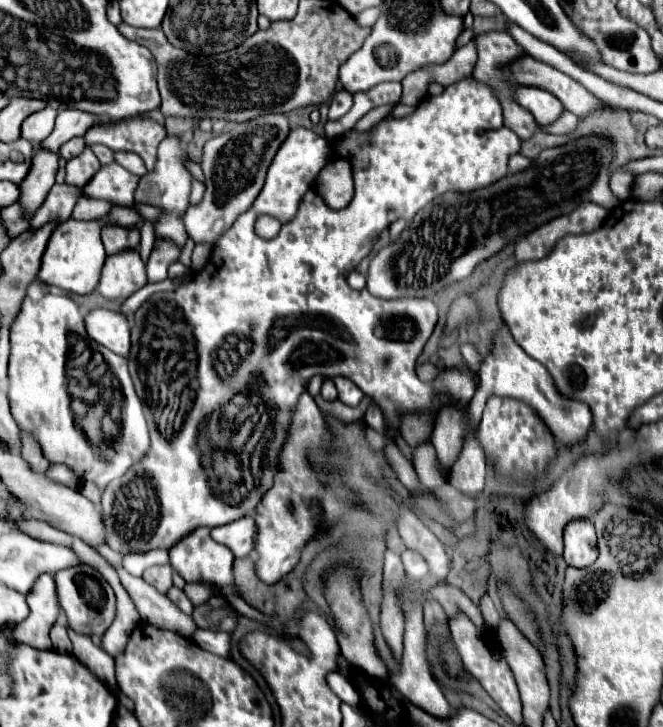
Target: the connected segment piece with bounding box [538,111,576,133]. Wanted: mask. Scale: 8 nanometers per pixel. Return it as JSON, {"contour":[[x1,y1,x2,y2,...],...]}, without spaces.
{"contour":[[562,111,562,115,554,123,546,125,546,127,538,125,538,129,544,131,544,133,570,133,574,127,576,127,576,117,572,113,568,113,568,111]]}

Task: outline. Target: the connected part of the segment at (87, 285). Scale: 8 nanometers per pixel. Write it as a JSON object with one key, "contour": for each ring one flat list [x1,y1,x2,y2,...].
{"contour":[[106,216,100,221,68,219,64,223,60,223,60,229,56,229,52,233,48,247,42,255,42,267,38,271,38,279,46,285,58,287,68,293,76,293,76,295,92,293,98,287,100,271,102,271,102,265,106,259,106,251,104,251,102,239,100,239,100,229,107,223]]}

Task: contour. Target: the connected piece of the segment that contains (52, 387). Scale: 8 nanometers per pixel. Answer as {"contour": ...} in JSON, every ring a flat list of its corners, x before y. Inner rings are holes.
{"contour":[[48,293,46,297,42,297,36,303,22,303,20,313,16,315,16,321,10,327,10,359,8,359,8,401,10,401,10,413,16,419,18,427,22,431,26,431,42,449,42,455,50,461,50,463,64,463,66,467,70,467,74,471,74,475,82,481,92,481,98,485,100,491,104,491,104,487,116,479,122,477,132,465,136,465,144,453,148,451,148,427,146,427,146,419,142,415,142,403,134,391,130,373,128,373,128,361,108,349,104,349,102,345,98,345,96,341,88,339,86,329,84,329,84,317,78,311,78,305,60,293],[72,337,80,337,86,343,92,343,92,349,100,351,100,355,104,357,104,361,108,361,108,369,112,369,112,373,118,375,120,381,120,389,124,389,124,417,120,421,120,437,118,441,112,443,112,459,106,461,104,457,96,457,96,449,92,449,92,443,88,441,88,437,84,437,84,431,80,427,74,425,72,419,72,409,70,409,70,397,68,397,68,381,66,381,66,359,68,359,68,351,72,349]]}

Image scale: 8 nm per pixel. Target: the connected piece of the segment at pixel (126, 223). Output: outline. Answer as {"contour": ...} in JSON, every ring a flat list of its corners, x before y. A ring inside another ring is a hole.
{"contour":[[113,206,109,214,109,224,117,222,117,225,123,227,129,227,137,224,141,220,140,214,134,209,134,207,120,207]]}

